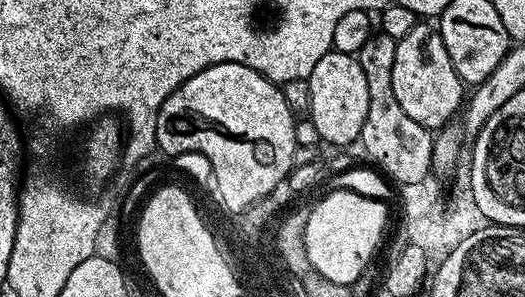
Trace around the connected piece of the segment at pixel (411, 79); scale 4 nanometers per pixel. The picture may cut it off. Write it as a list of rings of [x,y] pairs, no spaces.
[[[417,22],[405,38],[397,41],[397,58],[393,58],[393,94],[397,102],[413,122],[429,130],[442,130],[456,119],[465,104],[465,85],[459,79],[453,62],[449,62],[449,50],[441,42],[438,27],[427,22]]]

